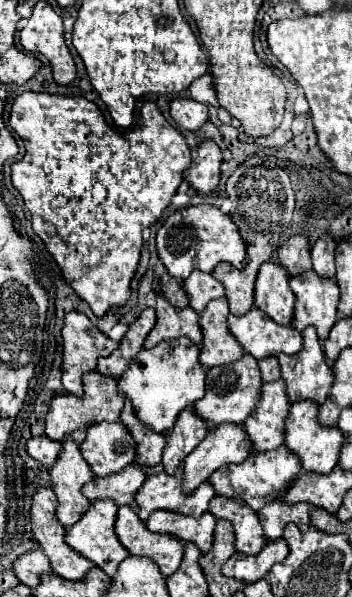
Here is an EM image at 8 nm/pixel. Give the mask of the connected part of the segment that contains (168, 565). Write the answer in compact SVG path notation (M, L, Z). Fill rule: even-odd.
M124 505L118 511L116 535L132 555L146 555L154 559L164 577L174 573L182 563L184 543L172 535L150 531L146 521L142 521L130 505Z

